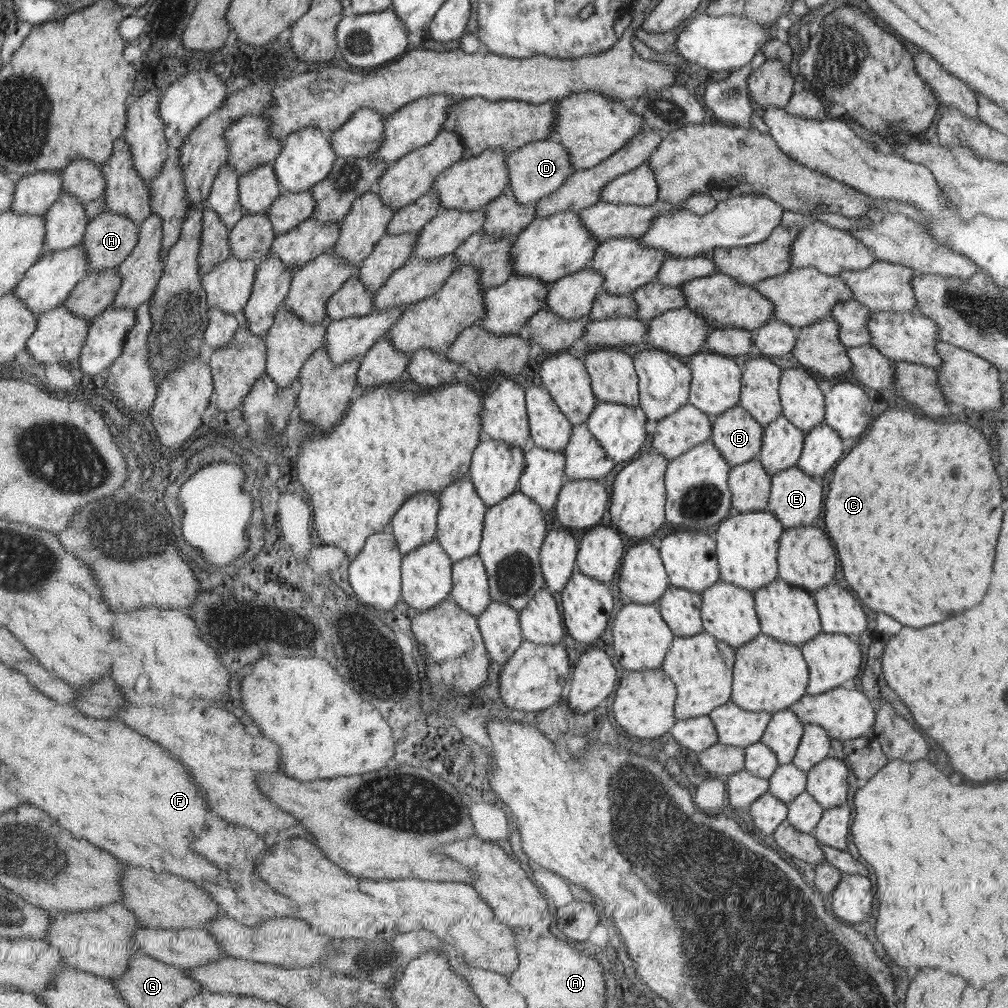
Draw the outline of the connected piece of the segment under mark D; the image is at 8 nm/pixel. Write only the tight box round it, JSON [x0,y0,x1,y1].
[508,137,574,205]

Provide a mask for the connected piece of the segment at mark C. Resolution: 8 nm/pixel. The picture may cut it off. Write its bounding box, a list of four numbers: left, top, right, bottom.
[824,408,1002,628]

